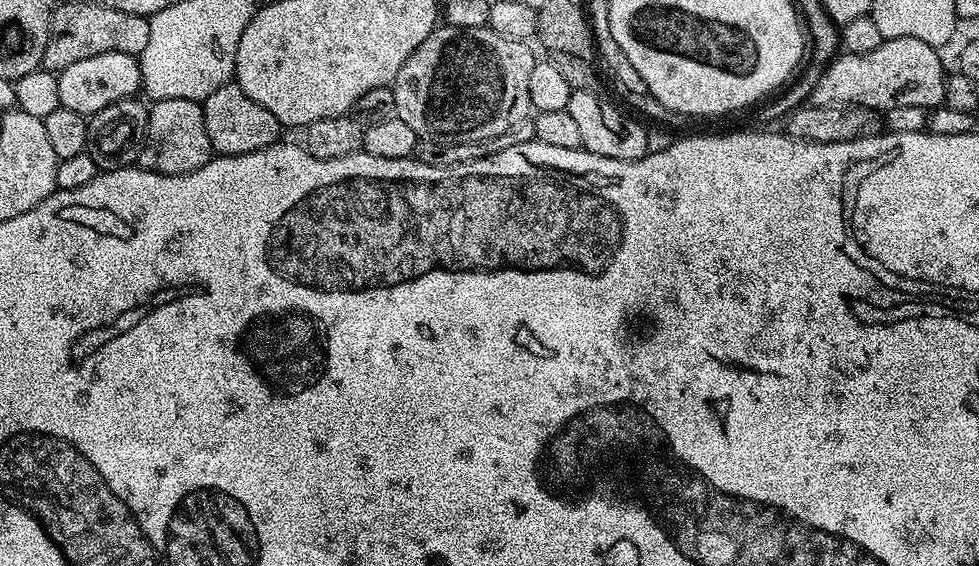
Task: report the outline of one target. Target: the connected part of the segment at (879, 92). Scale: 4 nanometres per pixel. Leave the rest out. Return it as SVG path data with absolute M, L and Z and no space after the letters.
M922 38L884 39L876 50L868 54L837 55L815 77L811 103L818 106L831 104L857 104L875 108L883 114L894 106L922 106L926 110L944 104L944 82L946 71L933 45L922 42Z

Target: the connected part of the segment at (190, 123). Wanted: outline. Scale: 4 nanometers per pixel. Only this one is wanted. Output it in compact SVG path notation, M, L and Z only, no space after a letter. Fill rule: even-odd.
M174 98L155 101L149 107L148 125L138 149L139 167L145 168L147 172L181 176L206 166L213 156L212 143L206 134L204 109L197 101Z

